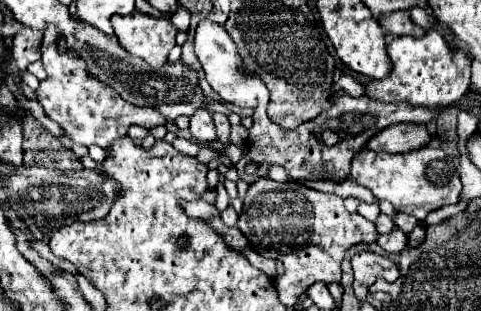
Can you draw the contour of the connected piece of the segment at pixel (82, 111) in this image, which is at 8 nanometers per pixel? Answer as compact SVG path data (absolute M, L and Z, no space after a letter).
M57 29L45 31L41 43L41 61L47 71L47 79L39 83L35 95L45 109L45 115L65 129L65 139L87 147L99 145L109 153L115 139L125 137L131 125L141 125L145 129L165 125L165 119L157 109L135 107L123 101L111 87L101 87L97 79L89 79L89 75L85 75L85 65L79 59L73 59L73 55L61 55L57 51Z

